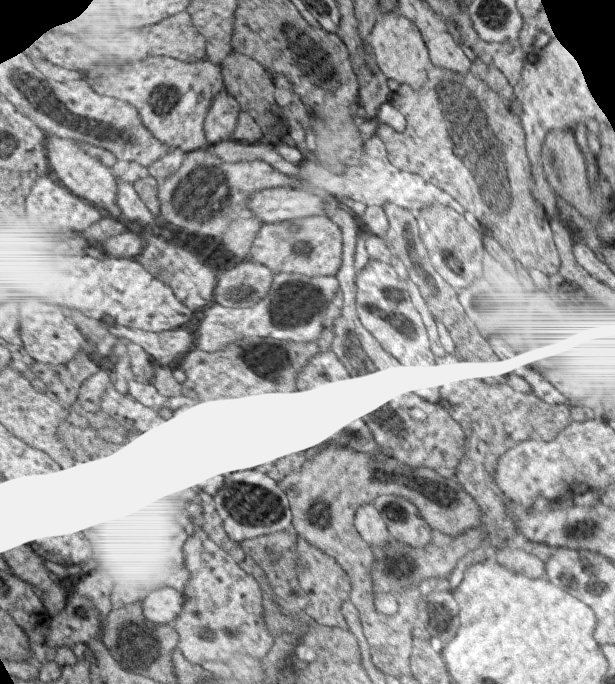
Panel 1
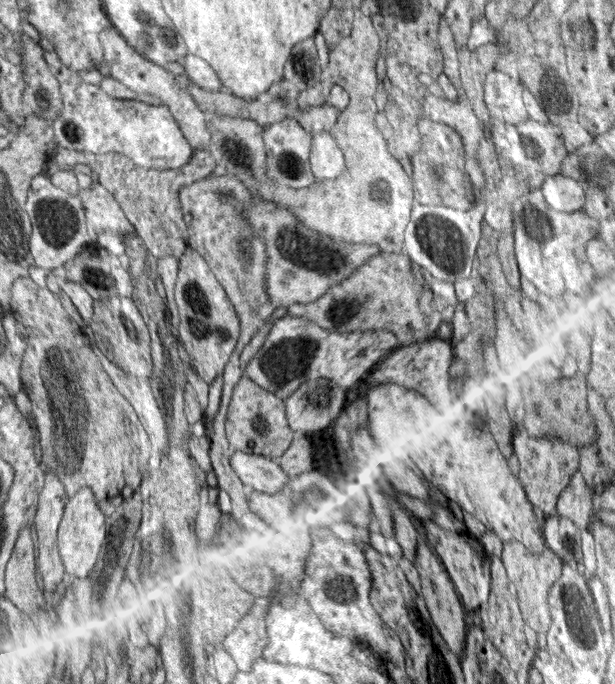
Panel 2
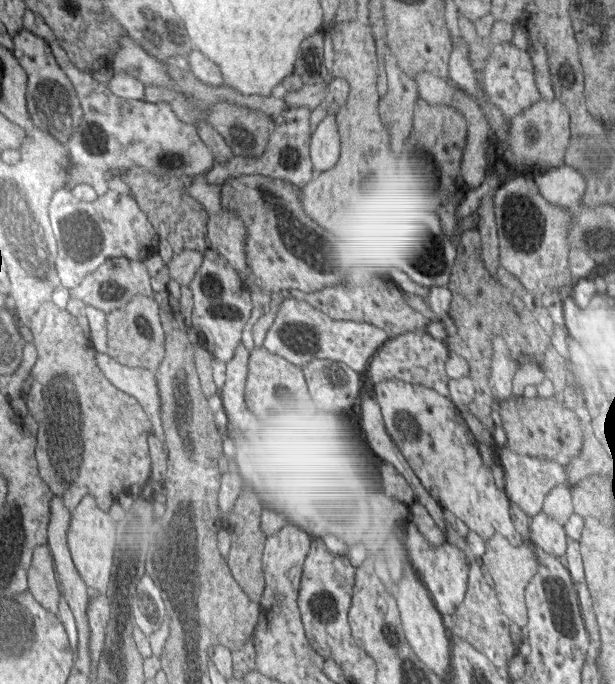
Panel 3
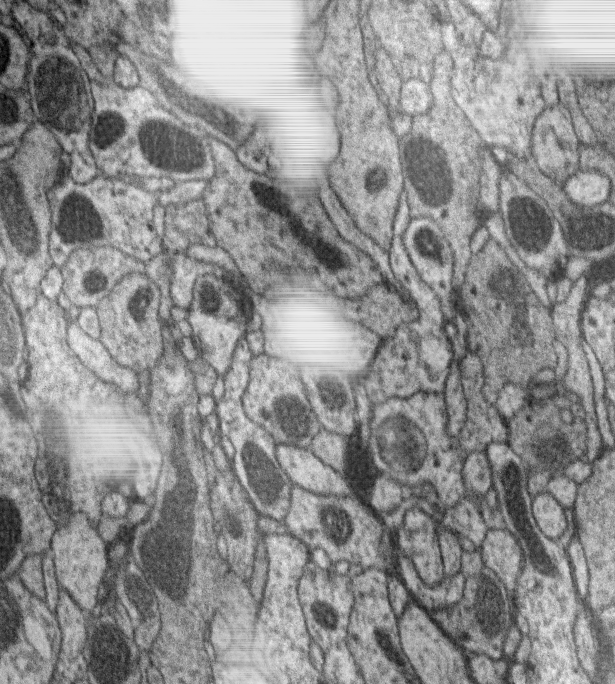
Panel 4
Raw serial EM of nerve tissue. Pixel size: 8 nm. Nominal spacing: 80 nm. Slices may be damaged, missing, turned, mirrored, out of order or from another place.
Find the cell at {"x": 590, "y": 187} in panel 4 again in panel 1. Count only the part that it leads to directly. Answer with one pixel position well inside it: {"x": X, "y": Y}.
{"x": 162, "y": 605}

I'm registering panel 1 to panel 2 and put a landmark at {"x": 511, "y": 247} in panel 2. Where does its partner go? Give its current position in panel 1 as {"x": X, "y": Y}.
{"x": 187, "y": 536}

